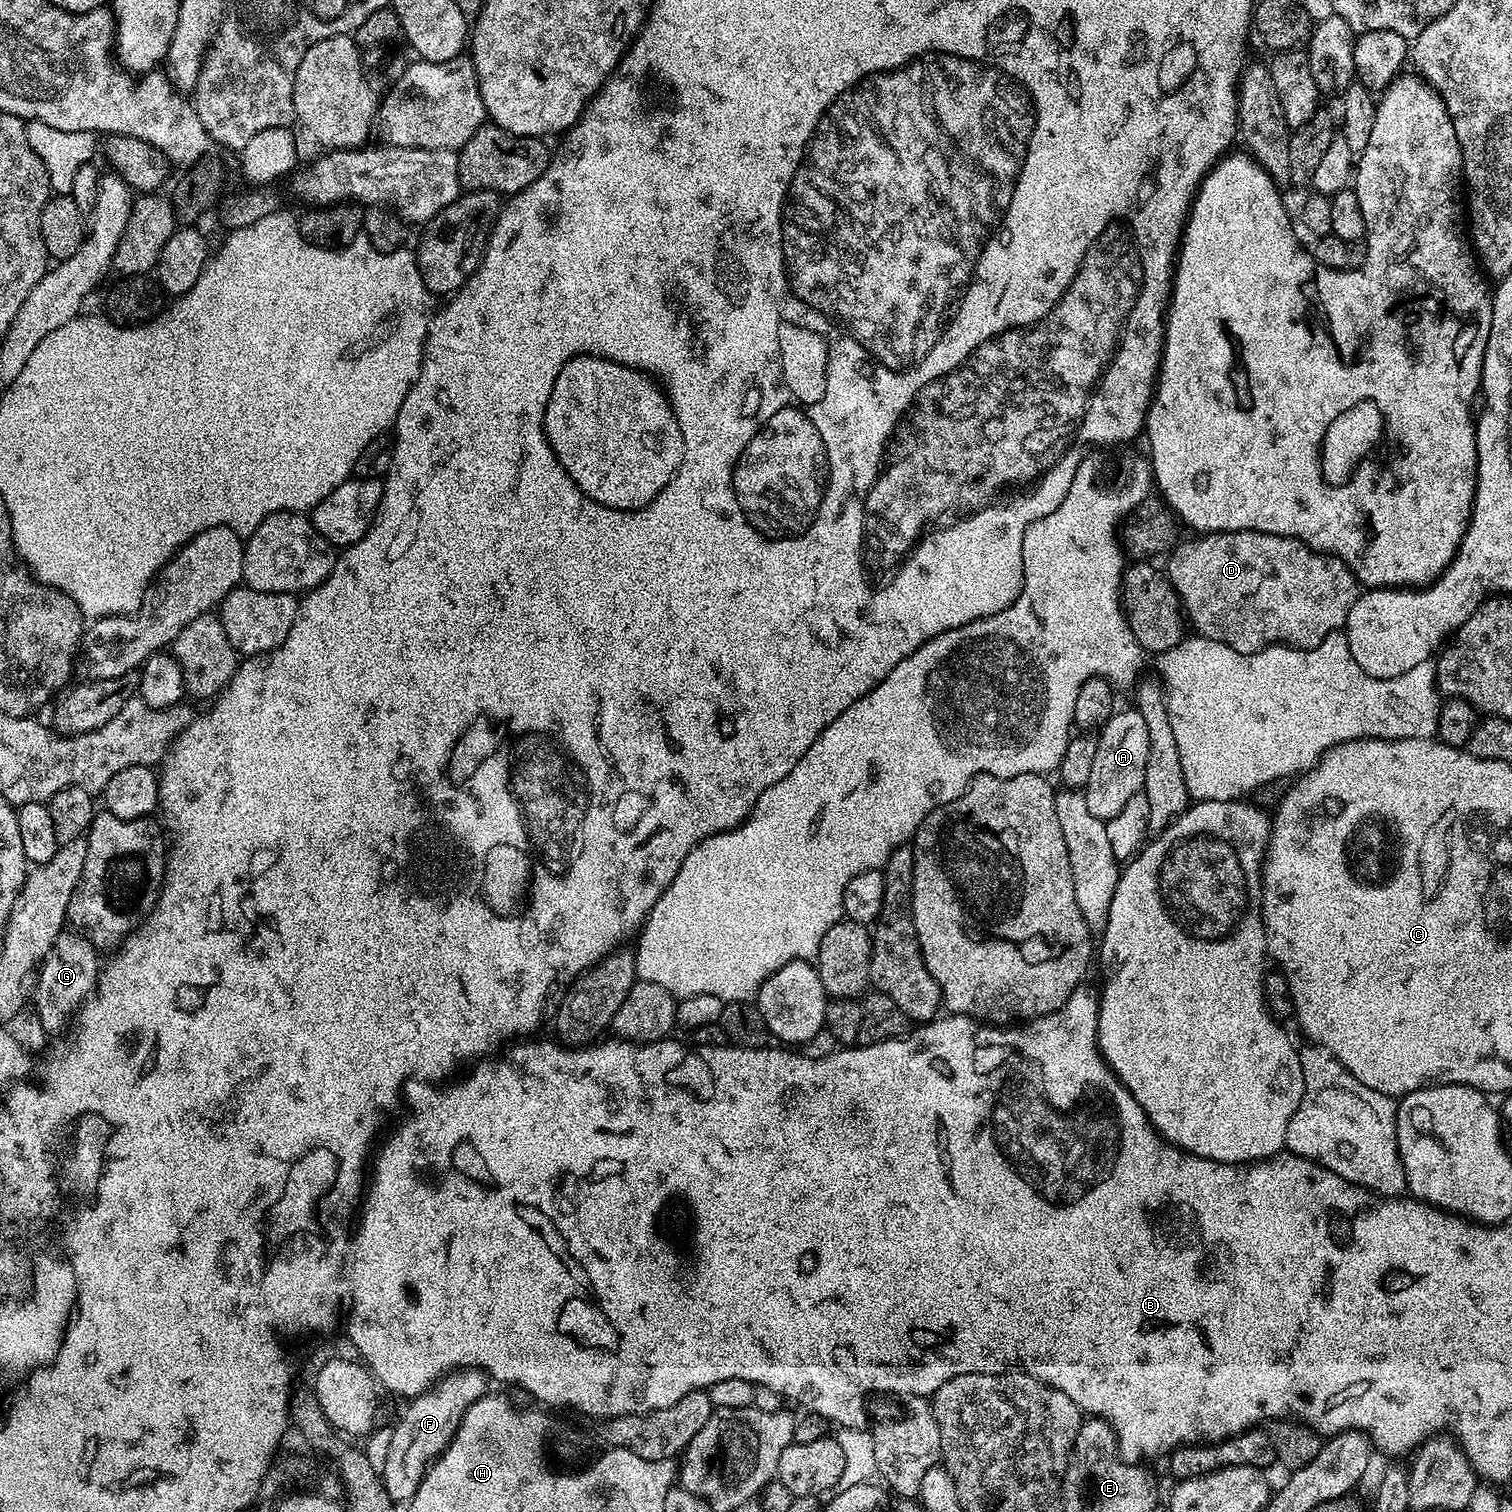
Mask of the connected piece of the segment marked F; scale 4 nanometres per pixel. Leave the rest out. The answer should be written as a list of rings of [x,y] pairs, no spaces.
[[[453,1370],[409,1403],[412,1405],[399,1424],[393,1427],[392,1441],[381,1473],[384,1489],[394,1502],[412,1500],[429,1466],[453,1440],[466,1410],[470,1410],[470,1406],[489,1391],[488,1384],[489,1377],[483,1371]]]

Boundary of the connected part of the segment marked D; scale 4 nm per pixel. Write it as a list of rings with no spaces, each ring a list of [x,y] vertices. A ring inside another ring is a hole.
[[[1210,532],[1197,535],[1192,539],[1196,540],[1185,539],[1170,552],[1167,557],[1169,560],[1166,575],[1180,596],[1183,611],[1186,613],[1191,627],[1193,624],[1196,627],[1195,631],[1199,635],[1205,636],[1207,640],[1217,640],[1239,652],[1260,652],[1269,646],[1313,648],[1321,644],[1331,632],[1341,631],[1347,625],[1350,606],[1354,606],[1358,595],[1358,581],[1356,575],[1336,556],[1313,552],[1301,540],[1295,540],[1289,536],[1275,536],[1265,532]]]

